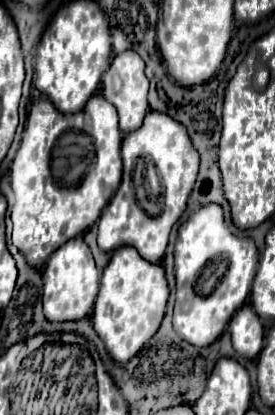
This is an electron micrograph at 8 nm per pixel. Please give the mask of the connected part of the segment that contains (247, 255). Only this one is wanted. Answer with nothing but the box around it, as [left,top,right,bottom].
[173,204,259,346]

